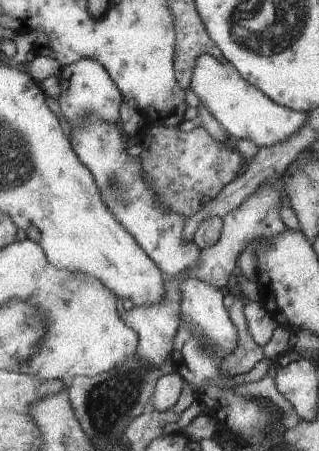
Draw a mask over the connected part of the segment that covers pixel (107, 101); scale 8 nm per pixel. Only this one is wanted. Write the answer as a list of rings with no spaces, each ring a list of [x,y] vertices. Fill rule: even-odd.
[[[82,58],[62,67],[59,75],[59,96],[57,101],[61,112],[71,127],[79,128],[81,121],[90,114],[105,122],[116,124],[119,121],[119,109],[122,95],[101,63],[90,58]]]

